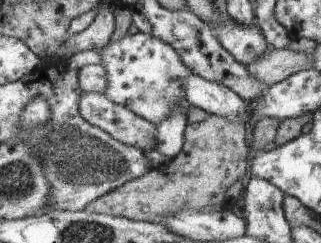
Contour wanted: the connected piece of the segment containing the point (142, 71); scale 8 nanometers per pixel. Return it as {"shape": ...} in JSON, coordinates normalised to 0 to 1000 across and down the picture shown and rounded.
{"shape":[[[430,132],[336,173],[324,202],[305,210],[318,226],[318,267],[336,292],[336,366],[324,387],[343,416],[399,436],[417,465],[486,514],[530,481],[548,440],[567,440],[567,465],[579,473],[595,428],[579,407],[567,342],[579,342],[595,292],[567,259],[536,185],[467,140]]]}

